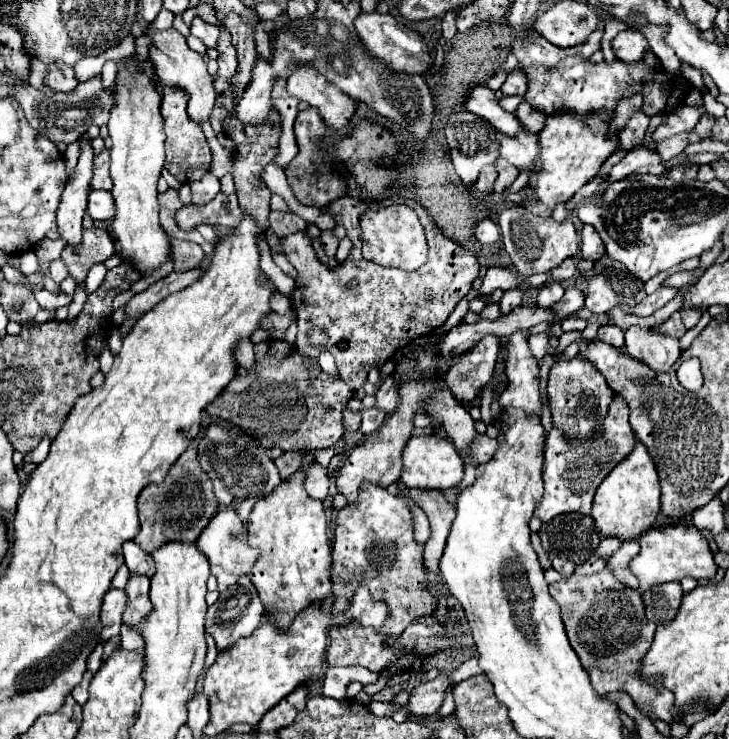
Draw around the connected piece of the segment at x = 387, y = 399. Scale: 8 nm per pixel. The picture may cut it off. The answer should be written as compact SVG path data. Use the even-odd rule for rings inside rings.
M389 375L385 379L385 383L379 387L379 393L377 393L377 407L387 411L387 413L393 413L397 409L397 401L399 401L399 393L397 393L397 383L393 379L393 375Z

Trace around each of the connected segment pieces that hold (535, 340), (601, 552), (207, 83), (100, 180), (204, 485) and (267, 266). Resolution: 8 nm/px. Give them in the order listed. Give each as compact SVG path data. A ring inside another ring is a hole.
M545 331L545 333L541 333L541 335L531 335L531 337L529 337L529 347L531 347L531 351L533 351L533 355L535 355L537 361L541 361L543 355L547 353L547 345L549 345L547 337L549 337L549 335L551 335L551 333Z
M605 539L605 541L601 541L599 547L595 549L595 555L599 555L599 557L609 557L609 555L613 555L613 553L619 549L619 545L621 545L621 541L617 541L617 539Z
M137 13L135 21L141 25L143 33L147 37L151 37L151 45L149 45L149 57L157 69L157 75L161 79L163 85L171 85L171 87L181 87L189 93L189 115L201 123L205 119L209 119L211 115L211 109L215 105L215 89L213 89L213 77L209 75L207 71L207 63L203 61L203 57L195 51L189 49L185 37L177 31L177 29L165 29L165 31L155 31L155 29L149 29L149 23L143 21L143 17Z
M103 149L99 155L95 155L95 169L91 179L91 189L105 189L111 191L113 181L109 177L109 151Z
M203 431L195 439L191 439L185 453L171 465L167 477L175 477L173 493L165 491L161 497L141 495L141 499L139 499L141 531L133 541L147 553L153 553L155 549L159 549L161 545L171 543L171 541L183 541L183 543L197 541L197 537L201 535L201 531L205 529L209 519L221 507L215 493L213 493L213 483L211 483L209 475L205 475L205 471L201 469L199 459L197 459L197 445L199 445L201 437L203 437ZM157 499L159 499L159 503L157 503Z
M261 235L261 237L257 239L257 245L259 245L259 255L261 255L259 265L261 265L263 273L273 281L273 285L279 289L281 295L291 297L291 293L293 293L293 283L295 283L295 281L289 279L289 275L285 275L285 273L273 263L273 259L271 259L271 247L269 247L269 243L267 243L267 237Z

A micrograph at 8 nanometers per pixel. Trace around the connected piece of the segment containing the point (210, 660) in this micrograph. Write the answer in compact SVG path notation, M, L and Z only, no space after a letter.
M207 634L206 642L207 642L207 654L205 658L205 668L204 670L202 670L201 674L199 675L200 681L203 681L205 674L207 672L207 669L215 662L218 655L215 641L213 637L211 637L211 635Z

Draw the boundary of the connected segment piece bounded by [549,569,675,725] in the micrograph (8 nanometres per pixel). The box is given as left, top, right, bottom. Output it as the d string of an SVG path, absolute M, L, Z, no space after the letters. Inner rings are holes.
M603 569L591 577L571 575L553 585L549 585L549 593L561 607L561 619L565 623L565 631L571 647L579 655L581 665L591 677L593 689L597 693L609 691L627 691L635 705L647 715L653 711L665 723L673 723L673 695L663 687L651 687L637 677L637 669L641 665L643 655L649 651L655 635L653 621L645 617L641 593L621 585L609 569Z

